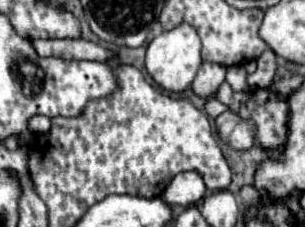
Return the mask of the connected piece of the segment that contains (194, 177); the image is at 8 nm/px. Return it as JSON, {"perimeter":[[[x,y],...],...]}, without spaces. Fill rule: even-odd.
{"perimeter":[[[181,172],[177,174],[171,184],[163,192],[163,200],[169,204],[179,204],[179,206],[191,206],[199,202],[205,194],[205,184],[199,174],[195,172]]]}

